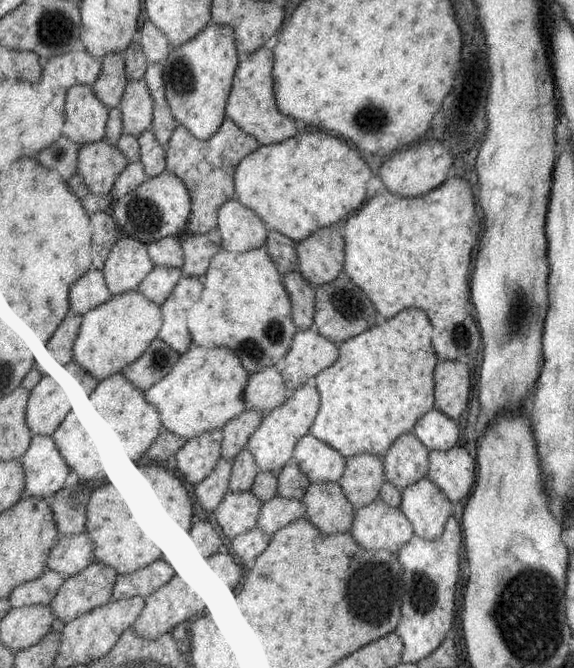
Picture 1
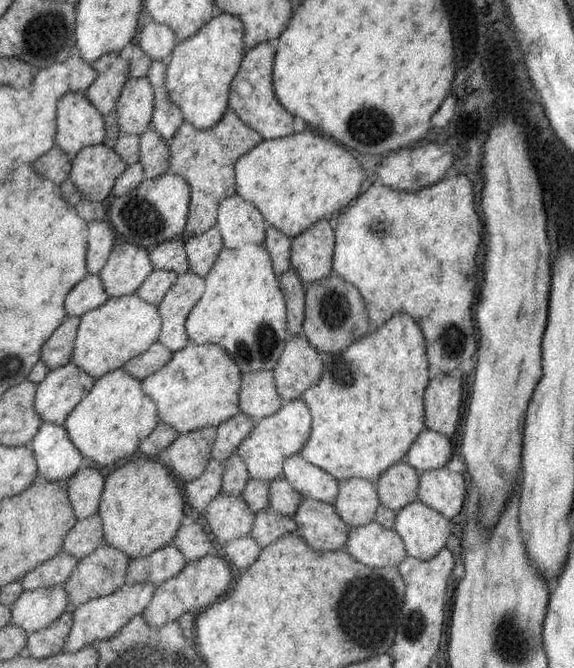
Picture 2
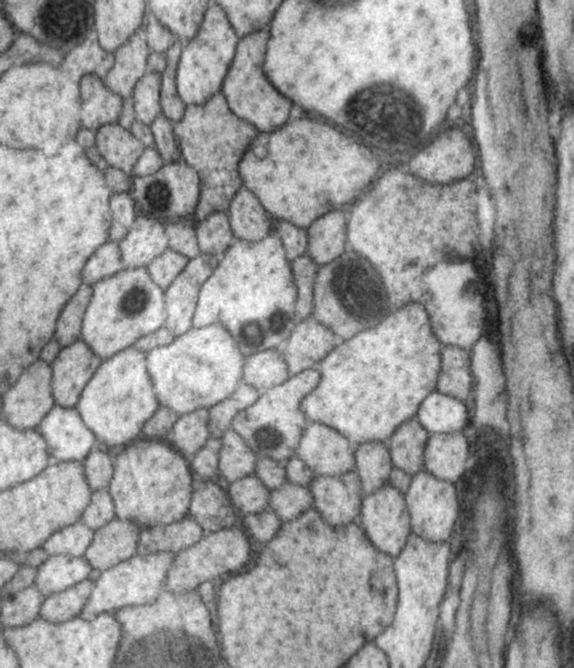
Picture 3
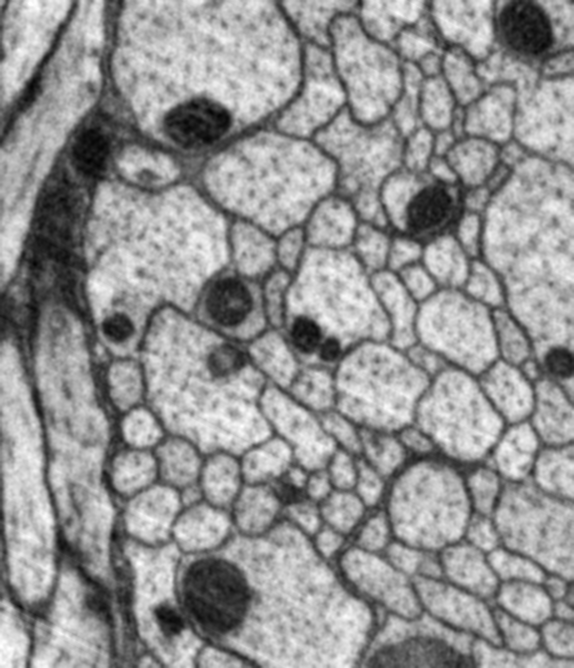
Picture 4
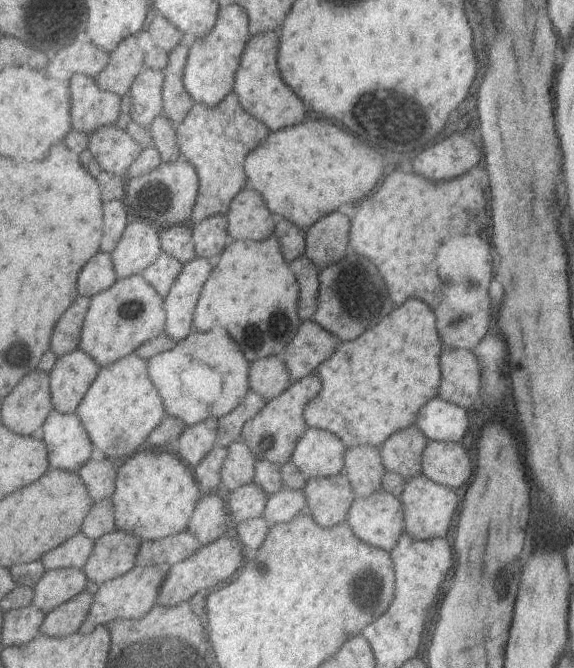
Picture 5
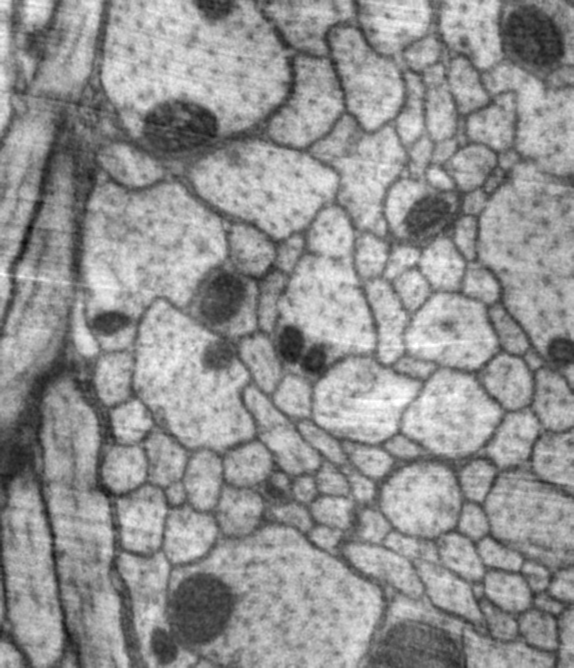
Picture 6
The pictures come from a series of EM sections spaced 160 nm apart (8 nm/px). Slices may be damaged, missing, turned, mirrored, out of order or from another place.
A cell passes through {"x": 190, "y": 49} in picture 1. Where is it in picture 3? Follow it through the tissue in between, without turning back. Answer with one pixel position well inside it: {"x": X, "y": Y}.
{"x": 202, "y": 66}

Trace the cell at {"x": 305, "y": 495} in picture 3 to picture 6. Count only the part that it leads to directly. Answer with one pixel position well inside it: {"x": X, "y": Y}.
{"x": 297, "y": 514}

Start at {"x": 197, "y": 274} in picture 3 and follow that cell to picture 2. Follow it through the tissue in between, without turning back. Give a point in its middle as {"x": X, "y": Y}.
{"x": 187, "y": 289}

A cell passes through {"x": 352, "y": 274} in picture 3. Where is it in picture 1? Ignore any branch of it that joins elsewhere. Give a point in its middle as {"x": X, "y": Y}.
{"x": 343, "y": 309}

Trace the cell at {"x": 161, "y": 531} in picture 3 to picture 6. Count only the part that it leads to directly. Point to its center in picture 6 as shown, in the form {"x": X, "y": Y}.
{"x": 412, "y": 548}

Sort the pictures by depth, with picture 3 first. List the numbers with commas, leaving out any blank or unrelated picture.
3, 5, 6, 4, 2, 1

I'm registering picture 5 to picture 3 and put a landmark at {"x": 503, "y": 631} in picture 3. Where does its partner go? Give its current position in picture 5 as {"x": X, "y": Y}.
{"x": 506, "y": 627}

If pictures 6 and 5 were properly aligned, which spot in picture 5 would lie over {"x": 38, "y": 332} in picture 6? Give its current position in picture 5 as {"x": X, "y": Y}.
{"x": 533, "y": 331}

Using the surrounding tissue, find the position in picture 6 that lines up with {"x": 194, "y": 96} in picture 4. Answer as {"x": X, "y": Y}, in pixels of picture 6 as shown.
{"x": 180, "y": 103}

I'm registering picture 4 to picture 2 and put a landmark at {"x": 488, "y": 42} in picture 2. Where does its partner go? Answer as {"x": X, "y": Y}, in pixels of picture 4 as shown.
{"x": 85, "y": 46}

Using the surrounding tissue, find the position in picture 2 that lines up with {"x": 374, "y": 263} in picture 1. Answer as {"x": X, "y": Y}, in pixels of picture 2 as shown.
{"x": 360, "y": 265}

